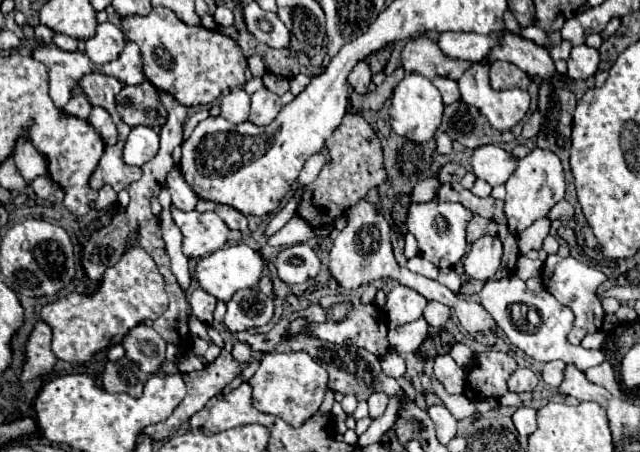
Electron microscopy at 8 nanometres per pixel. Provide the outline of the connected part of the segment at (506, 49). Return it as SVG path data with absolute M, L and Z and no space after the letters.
M505 33L503 39L499 41L497 49L493 49L487 55L489 61L497 61L497 59L505 59L515 63L519 69L523 69L529 75L537 75L537 77L553 77L557 75L555 65L547 53L545 47L535 45L533 41L527 41L523 37L517 37L513 33Z

